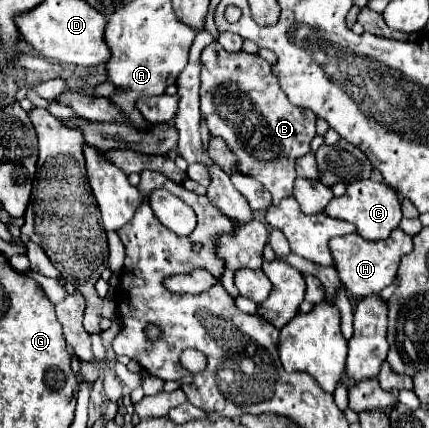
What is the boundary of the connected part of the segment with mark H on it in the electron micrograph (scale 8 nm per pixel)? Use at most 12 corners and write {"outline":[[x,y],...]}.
{"outline":[[399,227],[383,241],[333,237],[331,257],[355,297],[391,285],[413,241]]}

